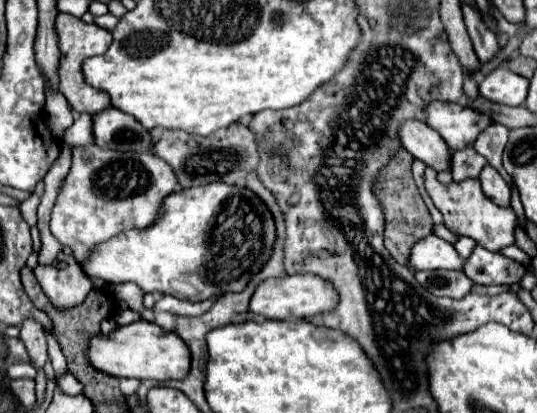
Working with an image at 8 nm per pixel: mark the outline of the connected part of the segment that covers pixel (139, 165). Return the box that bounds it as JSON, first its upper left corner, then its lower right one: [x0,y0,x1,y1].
[50,145,178,263]

